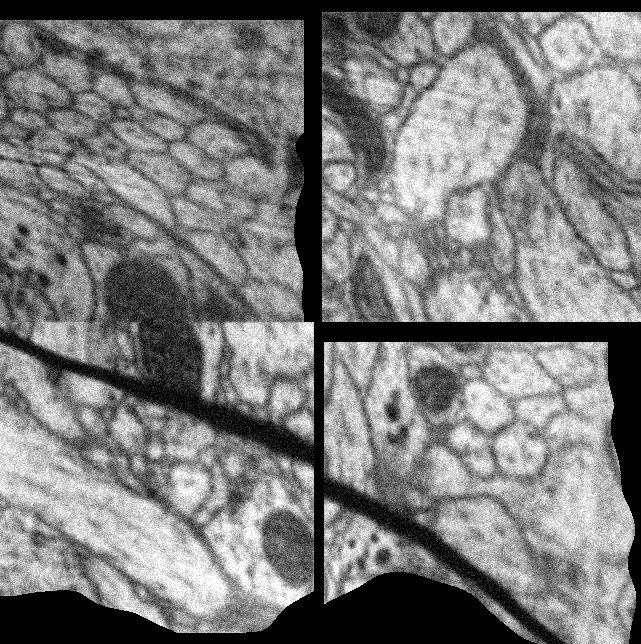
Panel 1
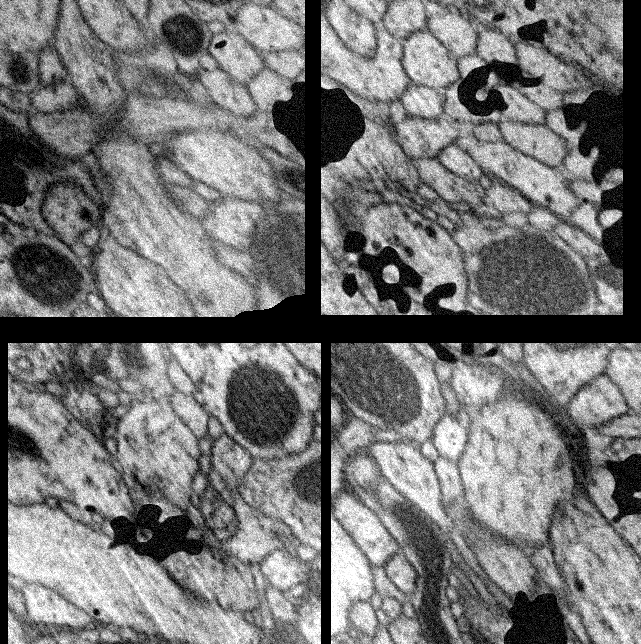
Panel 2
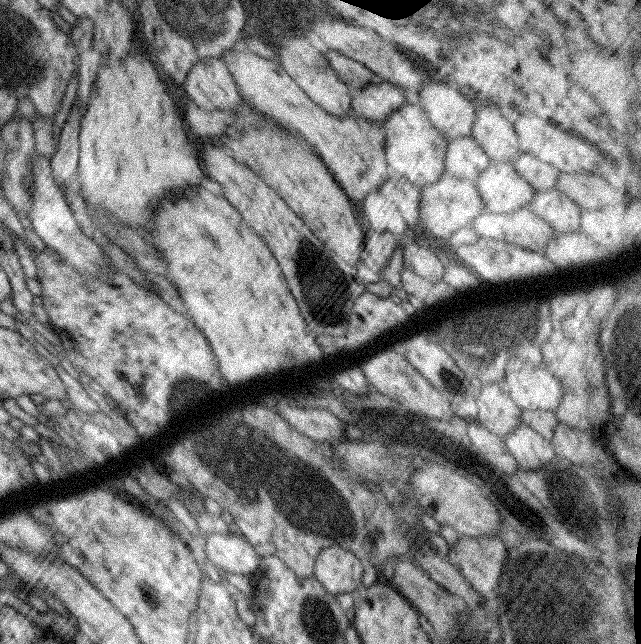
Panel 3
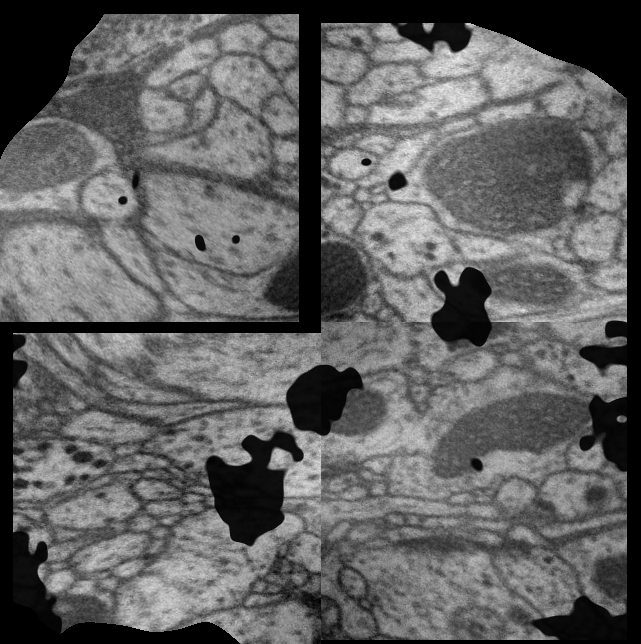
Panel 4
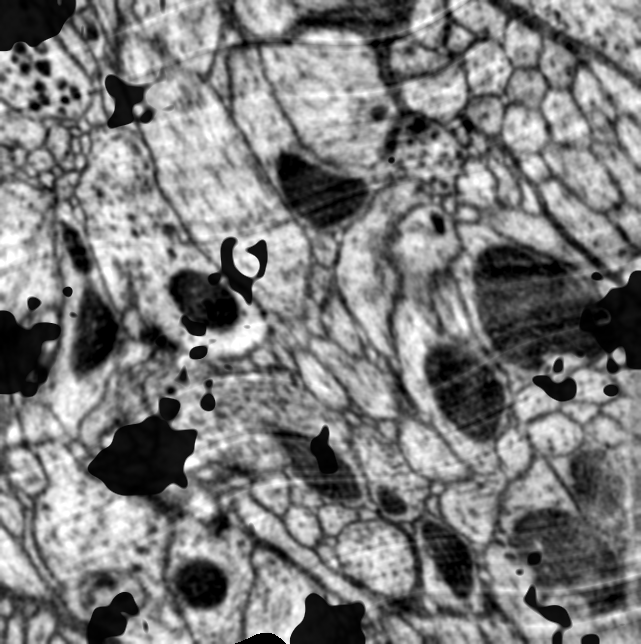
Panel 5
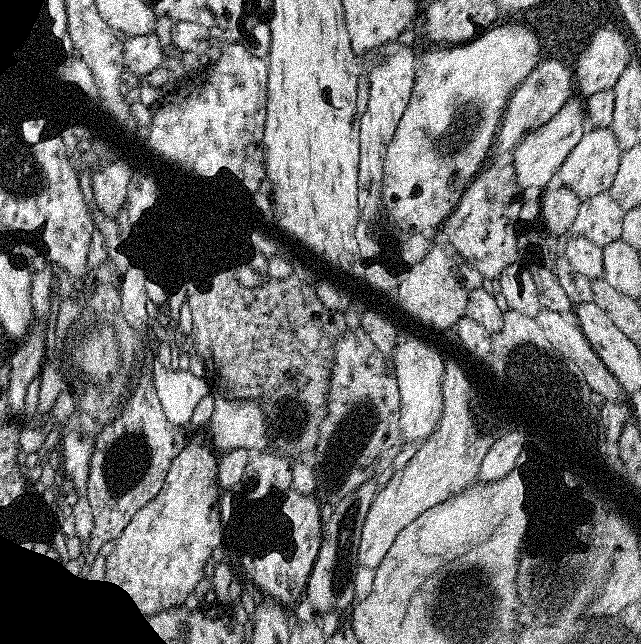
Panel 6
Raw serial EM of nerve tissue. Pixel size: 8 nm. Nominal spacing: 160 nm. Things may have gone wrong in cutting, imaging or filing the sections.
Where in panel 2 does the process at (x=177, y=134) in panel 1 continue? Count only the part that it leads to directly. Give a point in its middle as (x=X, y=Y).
(x=549, y=100)

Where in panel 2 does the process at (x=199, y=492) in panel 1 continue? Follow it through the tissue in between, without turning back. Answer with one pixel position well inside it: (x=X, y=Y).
(x=280, y=569)

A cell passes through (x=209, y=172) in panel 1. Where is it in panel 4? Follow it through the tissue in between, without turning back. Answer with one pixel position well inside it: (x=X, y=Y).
(x=416, y=51)

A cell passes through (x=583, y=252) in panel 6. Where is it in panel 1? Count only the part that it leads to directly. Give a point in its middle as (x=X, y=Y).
(x=69, y=121)

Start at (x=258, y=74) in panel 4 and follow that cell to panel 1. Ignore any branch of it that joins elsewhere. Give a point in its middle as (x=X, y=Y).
(x=31, y=91)

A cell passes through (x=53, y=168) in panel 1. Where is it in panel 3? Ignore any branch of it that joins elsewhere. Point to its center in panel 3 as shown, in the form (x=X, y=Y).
(x=431, y=294)

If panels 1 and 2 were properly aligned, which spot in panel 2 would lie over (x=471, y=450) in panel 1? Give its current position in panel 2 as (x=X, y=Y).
(x=231, y=100)

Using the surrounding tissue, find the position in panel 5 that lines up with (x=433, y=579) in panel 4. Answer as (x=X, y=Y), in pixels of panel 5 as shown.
(x=118, y=532)

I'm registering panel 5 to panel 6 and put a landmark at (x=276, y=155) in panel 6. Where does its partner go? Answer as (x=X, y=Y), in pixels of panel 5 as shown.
(x=179, y=195)

